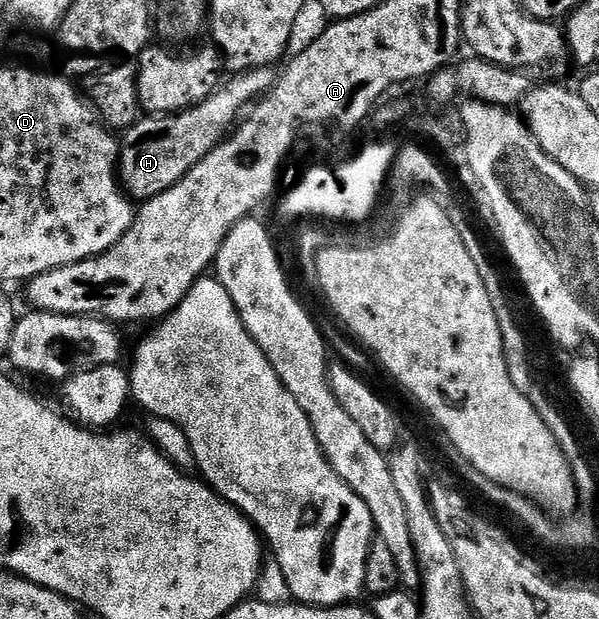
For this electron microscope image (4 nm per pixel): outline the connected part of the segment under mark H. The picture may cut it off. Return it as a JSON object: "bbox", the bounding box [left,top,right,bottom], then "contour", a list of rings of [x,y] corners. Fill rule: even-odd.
{"bbox":[117,66,277,200],"contour":[[[270,66],[235,72],[230,77],[215,93],[191,109],[177,114],[140,117],[122,135],[117,174],[124,191],[132,199],[146,200],[173,188],[173,184],[180,182],[198,162],[213,152],[215,146],[228,137],[229,131],[236,125],[235,117],[239,113],[242,115],[260,96],[266,95],[277,81],[276,71]]]}

